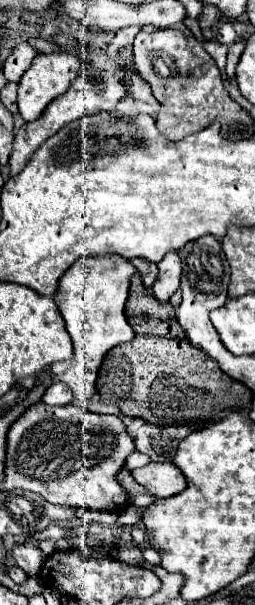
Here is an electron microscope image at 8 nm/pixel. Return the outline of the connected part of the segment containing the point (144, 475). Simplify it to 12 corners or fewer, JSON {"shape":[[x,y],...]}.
{"shape":[[149,462],[131,474],[157,498],[187,486],[173,462]]}

